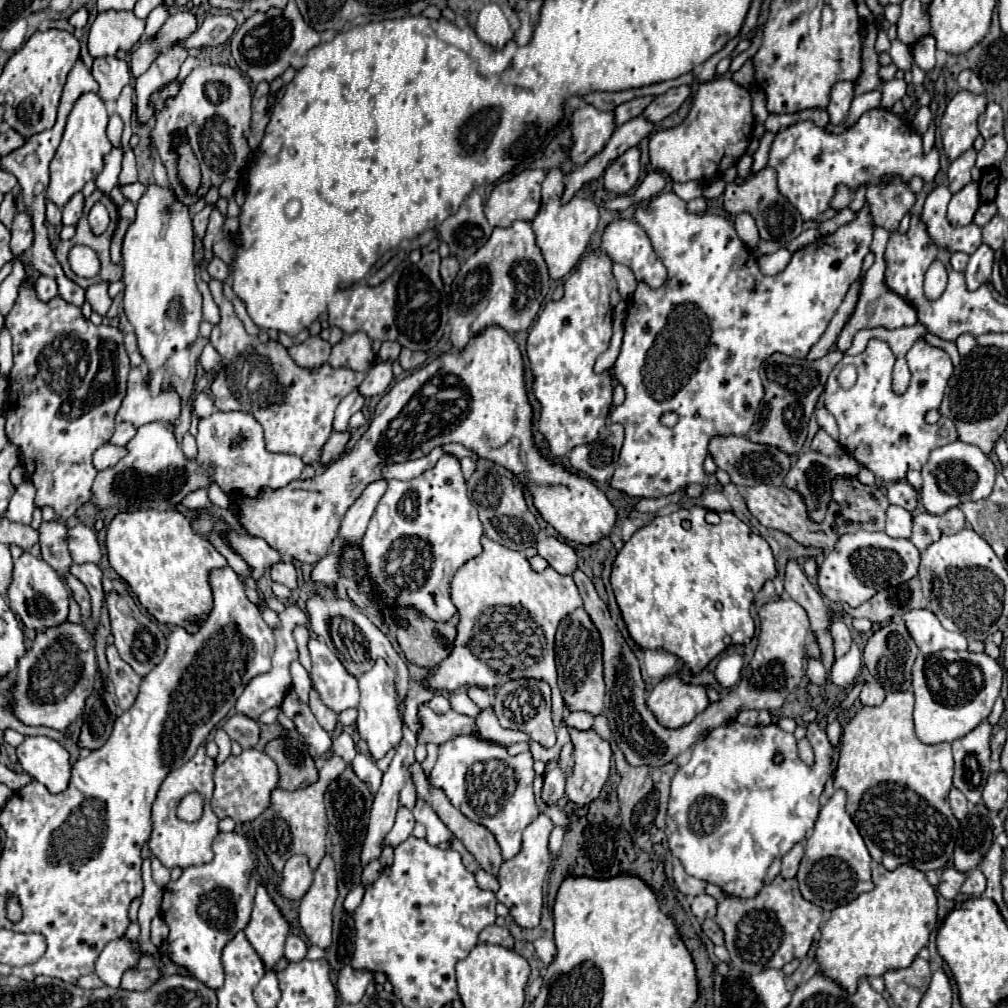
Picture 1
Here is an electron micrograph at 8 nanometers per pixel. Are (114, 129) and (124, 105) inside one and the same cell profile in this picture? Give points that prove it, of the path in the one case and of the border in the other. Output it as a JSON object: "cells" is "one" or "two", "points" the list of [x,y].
{"cells":"two","points":[[113,111],[119,114],[120,118],[123,120],[123,130]]}

